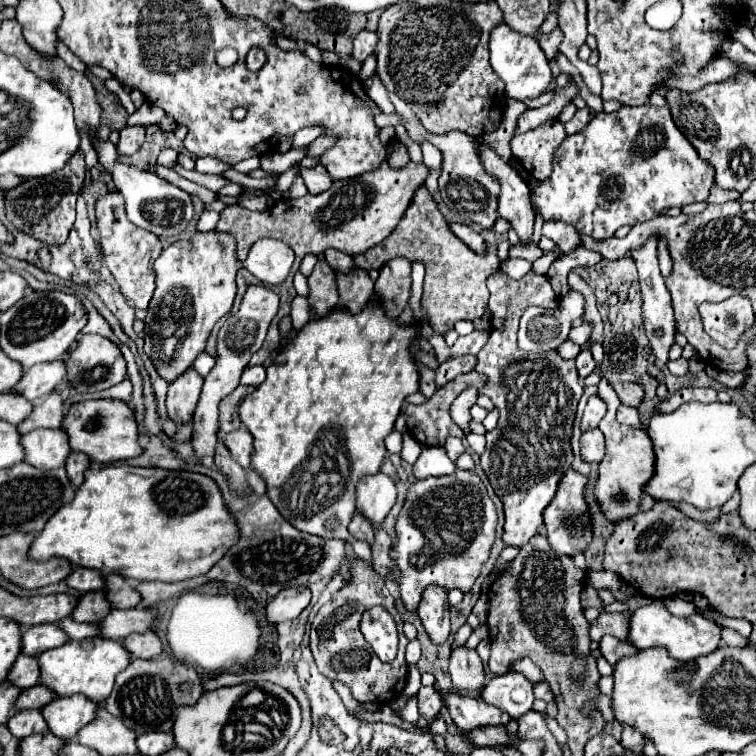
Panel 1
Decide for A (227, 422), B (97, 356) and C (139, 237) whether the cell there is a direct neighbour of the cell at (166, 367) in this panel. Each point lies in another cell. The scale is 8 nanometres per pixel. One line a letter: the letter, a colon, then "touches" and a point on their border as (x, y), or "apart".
A: apart
B: apart
C: touches (155, 278)

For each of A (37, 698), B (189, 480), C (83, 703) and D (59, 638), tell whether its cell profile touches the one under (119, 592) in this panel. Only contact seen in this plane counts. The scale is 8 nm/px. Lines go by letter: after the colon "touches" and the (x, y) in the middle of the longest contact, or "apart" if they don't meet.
A: apart
B: touches (120, 575)
C: apart
D: apart

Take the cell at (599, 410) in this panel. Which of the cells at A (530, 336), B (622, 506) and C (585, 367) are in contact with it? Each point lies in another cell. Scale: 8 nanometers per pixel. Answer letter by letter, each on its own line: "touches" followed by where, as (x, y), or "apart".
A: apart
B: touches (606, 408)
C: apart

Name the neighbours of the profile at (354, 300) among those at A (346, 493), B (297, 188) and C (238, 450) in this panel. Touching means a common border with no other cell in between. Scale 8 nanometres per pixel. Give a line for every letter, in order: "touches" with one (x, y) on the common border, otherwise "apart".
A: touches (360, 308)
B: apart
C: apart

